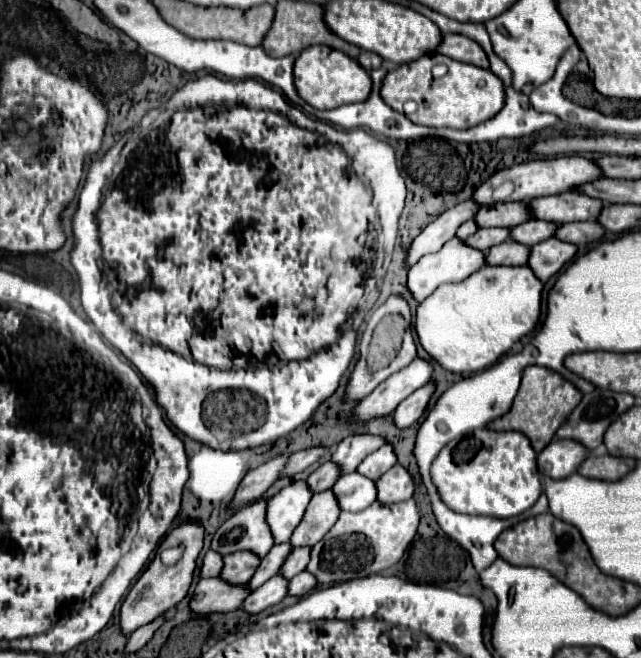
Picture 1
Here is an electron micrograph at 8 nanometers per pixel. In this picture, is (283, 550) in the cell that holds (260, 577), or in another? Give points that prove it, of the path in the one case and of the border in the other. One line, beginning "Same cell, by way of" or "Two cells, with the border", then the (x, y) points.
Same cell, by way of (274, 564)

